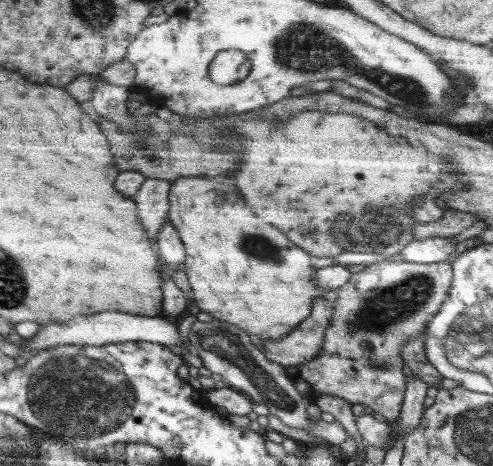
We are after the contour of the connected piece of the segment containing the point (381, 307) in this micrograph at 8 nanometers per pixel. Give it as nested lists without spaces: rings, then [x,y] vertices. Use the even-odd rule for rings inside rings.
[[[404,260],[400,262],[391,261],[378,261],[367,266],[362,271],[352,273],[350,280],[336,290],[337,299],[333,302],[335,312],[333,313],[333,320],[327,326],[327,331],[324,337],[325,348],[322,348],[322,352],[318,353],[315,359],[310,359],[308,362],[303,362],[301,365],[294,365],[285,367],[287,377],[292,381],[293,386],[298,390],[302,396],[316,401],[320,397],[325,397],[326,394],[330,396],[340,396],[353,404],[363,404],[368,407],[370,411],[376,411],[384,416],[385,421],[392,422],[397,420],[400,416],[400,408],[402,408],[402,400],[404,400],[404,361],[402,358],[402,346],[406,342],[414,341],[416,336],[424,334],[428,329],[429,319],[431,319],[436,313],[440,312],[441,306],[444,304],[446,298],[449,296],[449,290],[453,284],[453,263],[448,261],[435,262],[430,264],[422,264],[415,262],[406,262]]]

